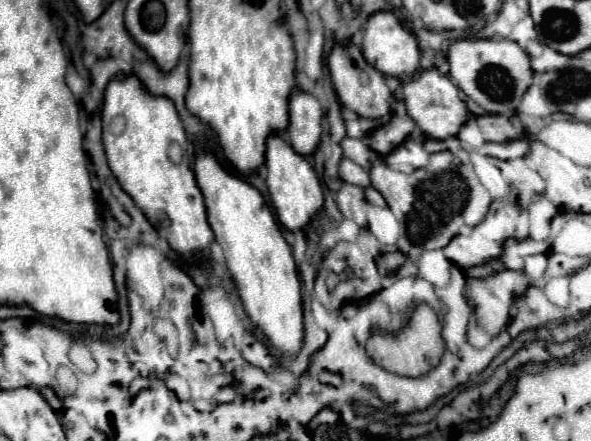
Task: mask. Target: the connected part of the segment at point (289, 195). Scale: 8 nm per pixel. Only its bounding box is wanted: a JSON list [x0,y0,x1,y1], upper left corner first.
[265,133,323,231]

